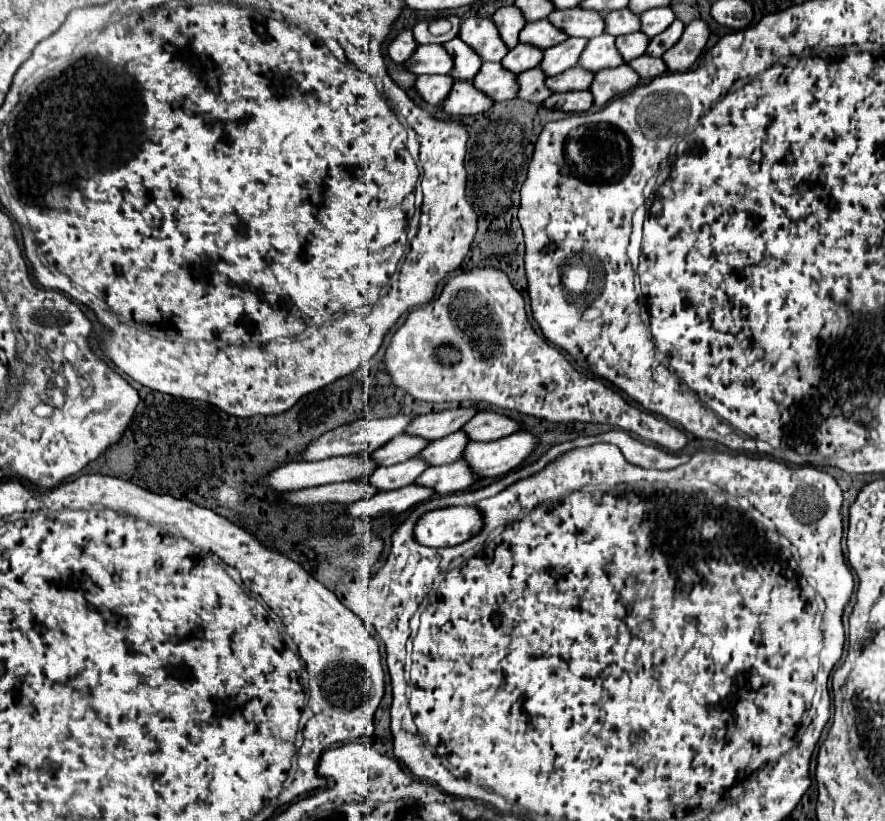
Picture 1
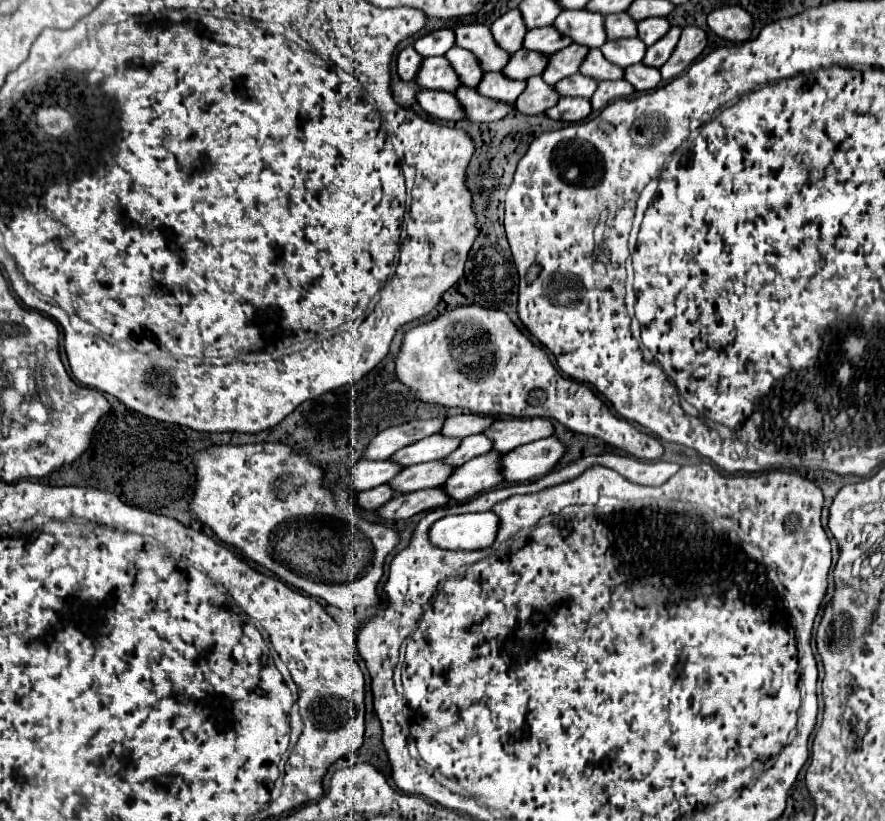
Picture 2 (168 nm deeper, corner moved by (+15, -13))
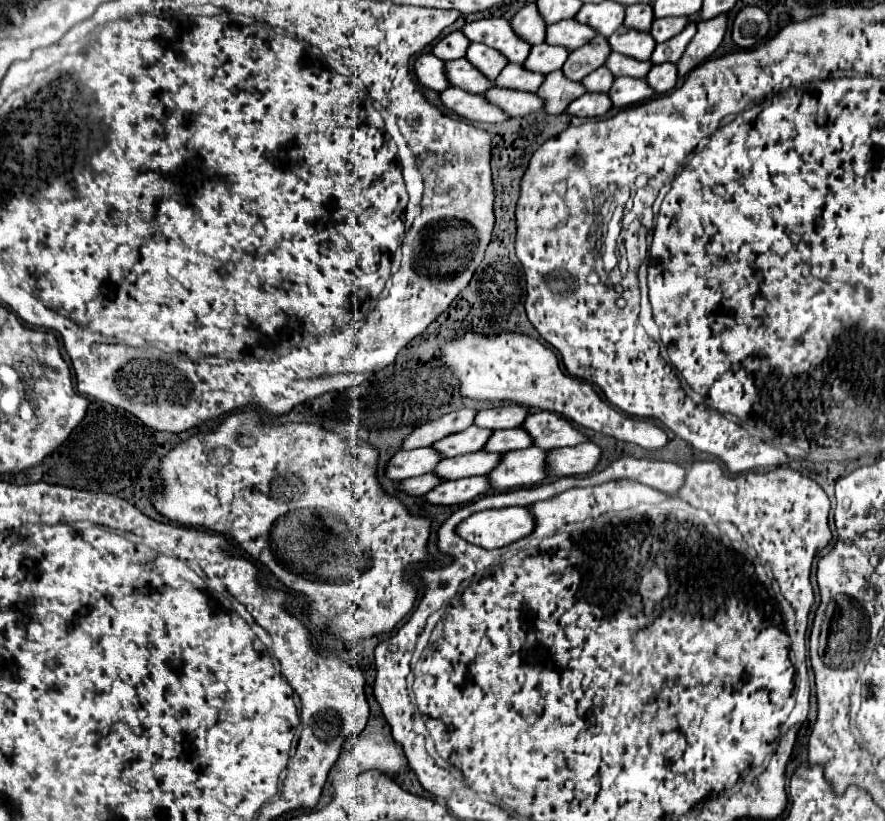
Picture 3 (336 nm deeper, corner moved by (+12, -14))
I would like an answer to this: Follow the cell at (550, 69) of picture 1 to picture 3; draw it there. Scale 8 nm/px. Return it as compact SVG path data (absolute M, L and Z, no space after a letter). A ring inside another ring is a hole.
M597 35L583 47L571 51L561 71L565 73L567 79L581 81L585 75L589 75L591 71L601 67L603 59L607 59L609 53L611 53L611 49L609 49L607 39L603 39L603 35Z

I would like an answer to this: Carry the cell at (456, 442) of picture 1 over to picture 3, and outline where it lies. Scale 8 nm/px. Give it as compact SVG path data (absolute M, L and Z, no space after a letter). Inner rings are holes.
M503 429L503 431L493 431L483 451L501 453L501 451L513 451L525 447L531 447L531 439L527 439L527 433L523 429Z

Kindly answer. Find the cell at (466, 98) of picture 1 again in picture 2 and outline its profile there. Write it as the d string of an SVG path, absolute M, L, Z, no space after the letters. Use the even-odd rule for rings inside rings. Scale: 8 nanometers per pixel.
M462 86L456 92L460 104L466 110L466 118L474 120L474 122L496 122L504 116L508 116L508 112L516 110L512 104L494 100L494 98L484 98L476 92L476 88L466 88Z

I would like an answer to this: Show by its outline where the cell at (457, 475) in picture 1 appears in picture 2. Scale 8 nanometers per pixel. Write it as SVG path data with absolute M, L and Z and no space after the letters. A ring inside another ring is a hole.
M492 450L488 454L472 458L464 466L458 466L444 484L450 498L456 502L462 502L502 484L504 482L504 474L500 466L502 456L504 452Z

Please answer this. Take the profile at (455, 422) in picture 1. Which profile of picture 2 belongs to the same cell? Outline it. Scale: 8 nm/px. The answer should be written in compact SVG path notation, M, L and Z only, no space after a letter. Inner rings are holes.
M484 414L452 416L444 422L444 428L440 430L440 434L456 436L456 438L466 438L470 434L482 434L486 426L492 426L494 420L496 420L494 416L484 416Z

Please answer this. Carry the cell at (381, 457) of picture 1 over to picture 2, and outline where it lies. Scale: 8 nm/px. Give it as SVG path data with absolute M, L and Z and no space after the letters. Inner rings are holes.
M432 434L420 442L414 442L406 448L398 450L390 460L400 462L402 466L442 460L448 454L452 454L452 450L456 450L456 446L460 446L460 442L462 442L460 438L448 438L444 434Z

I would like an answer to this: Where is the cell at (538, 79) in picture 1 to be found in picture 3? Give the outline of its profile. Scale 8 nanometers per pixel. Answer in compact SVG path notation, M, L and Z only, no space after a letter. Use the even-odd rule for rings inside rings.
M553 71L545 77L543 85L535 91L535 95L543 101L543 109L549 115L559 115L565 111L565 107L581 97L585 93L585 87L581 87L581 83L569 81L565 79L563 71Z

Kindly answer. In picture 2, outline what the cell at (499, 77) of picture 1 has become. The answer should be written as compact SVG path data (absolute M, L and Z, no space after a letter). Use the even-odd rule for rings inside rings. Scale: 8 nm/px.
M486 72L482 82L478 84L478 92L482 96L494 98L494 100L498 98L508 104L514 104L516 98L524 92L524 88L526 88L526 82L510 80L502 72Z

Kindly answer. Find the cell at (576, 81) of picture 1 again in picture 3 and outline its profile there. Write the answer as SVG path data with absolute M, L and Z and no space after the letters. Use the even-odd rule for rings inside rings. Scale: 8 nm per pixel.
M599 67L593 73L589 73L587 77L583 77L581 85L591 93L607 93L611 89L613 79L615 77L611 75L611 71L607 71L607 67Z

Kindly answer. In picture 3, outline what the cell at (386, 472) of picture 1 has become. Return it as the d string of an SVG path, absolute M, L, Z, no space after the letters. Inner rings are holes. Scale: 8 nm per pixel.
M479 451L479 453L467 453L467 455L459 455L451 459L441 459L437 467L433 469L433 473L441 481L455 481L463 477L487 475L487 471L491 471L495 463L499 463L499 455Z

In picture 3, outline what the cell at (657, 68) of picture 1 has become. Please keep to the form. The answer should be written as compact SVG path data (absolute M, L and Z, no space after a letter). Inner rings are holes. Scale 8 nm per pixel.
M673 63L653 65L645 75L645 81L655 93L667 93L677 85L677 67Z

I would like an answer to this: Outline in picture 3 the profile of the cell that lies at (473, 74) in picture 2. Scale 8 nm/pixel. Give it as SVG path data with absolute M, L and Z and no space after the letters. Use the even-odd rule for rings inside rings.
M471 43L469 49L467 49L465 59L469 59L471 65L477 67L489 81L495 81L495 77L507 65L507 59L499 51L491 49L483 43Z

